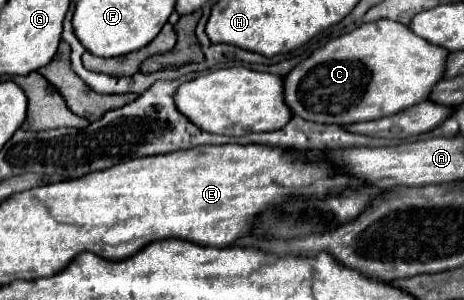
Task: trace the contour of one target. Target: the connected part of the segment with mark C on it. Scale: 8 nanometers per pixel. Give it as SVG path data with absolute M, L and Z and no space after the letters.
M378 20L358 26L356 30L328 40L316 48L306 60L296 64L284 76L284 102L294 116L318 124L356 124L364 120L376 120L392 116L414 104L428 100L434 84L442 80L448 52L440 46L432 46L424 38L412 34L404 24L392 20Z

